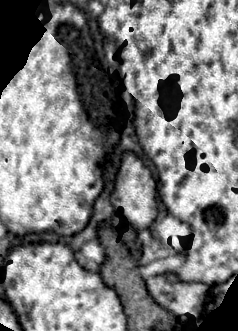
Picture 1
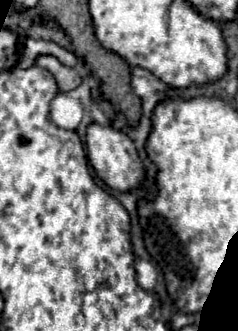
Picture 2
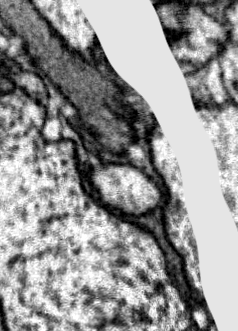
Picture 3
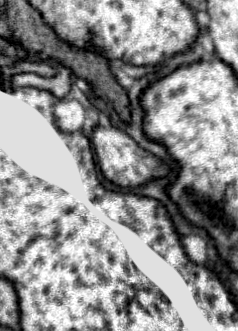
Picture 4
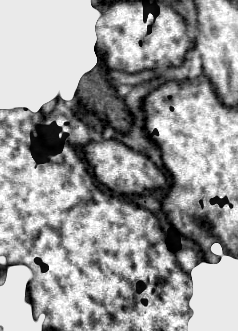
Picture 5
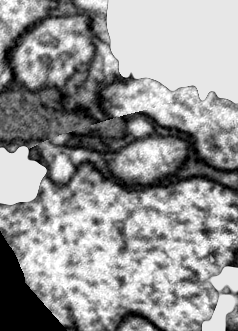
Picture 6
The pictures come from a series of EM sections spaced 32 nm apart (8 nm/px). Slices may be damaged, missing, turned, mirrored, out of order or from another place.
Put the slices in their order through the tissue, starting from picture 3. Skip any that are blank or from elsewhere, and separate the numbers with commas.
3, 6, 5, 4, 2, 1

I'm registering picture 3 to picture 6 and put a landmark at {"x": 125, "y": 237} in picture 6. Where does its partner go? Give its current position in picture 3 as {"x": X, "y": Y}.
{"x": 50, "y": 226}

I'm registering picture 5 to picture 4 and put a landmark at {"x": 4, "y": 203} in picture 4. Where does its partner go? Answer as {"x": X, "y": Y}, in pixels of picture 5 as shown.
{"x": 16, "y": 190}

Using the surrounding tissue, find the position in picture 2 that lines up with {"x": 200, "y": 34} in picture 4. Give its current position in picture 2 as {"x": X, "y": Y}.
{"x": 227, "y": 80}

